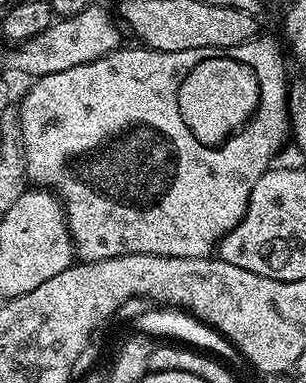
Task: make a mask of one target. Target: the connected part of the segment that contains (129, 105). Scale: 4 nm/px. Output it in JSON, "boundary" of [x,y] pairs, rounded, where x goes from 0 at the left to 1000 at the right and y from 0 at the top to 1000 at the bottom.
{"boundary":[[[837,97],[748,128],[500,133],[490,123],[438,117],[418,133],[363,133],[337,154],[291,159],[278,170],[239,170],[239,180],[199,180],[199,191],[124,198],[105,214],[114,219],[92,232],[75,272],[56,279],[85,465],[105,480],[173,493],[203,520],[206,546],[219,556],[219,595],[232,601],[232,632],[245,637],[255,674],[268,684],[314,687],[333,676],[448,661],[673,676],[781,585],[788,567],[801,567],[827,483],[840,483],[843,467],[889,433],[886,413],[922,389],[925,371],[944,363],[938,175],[912,146],[908,117],[859,99]]]}

